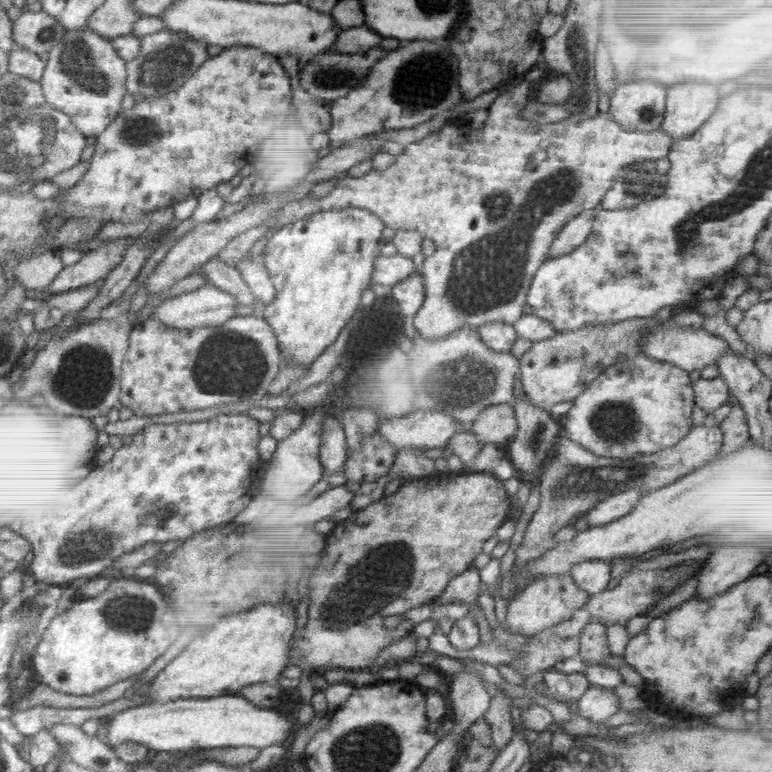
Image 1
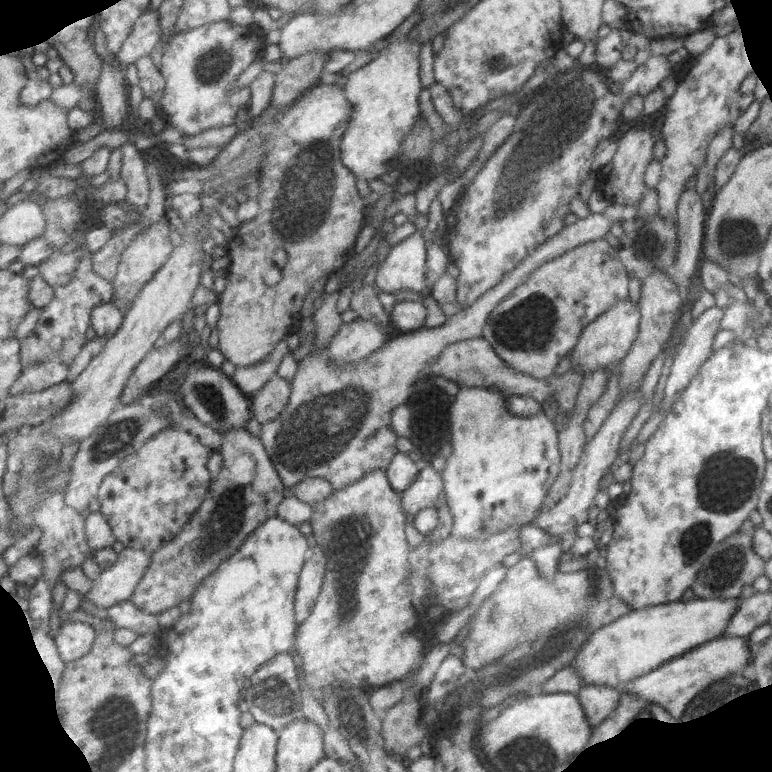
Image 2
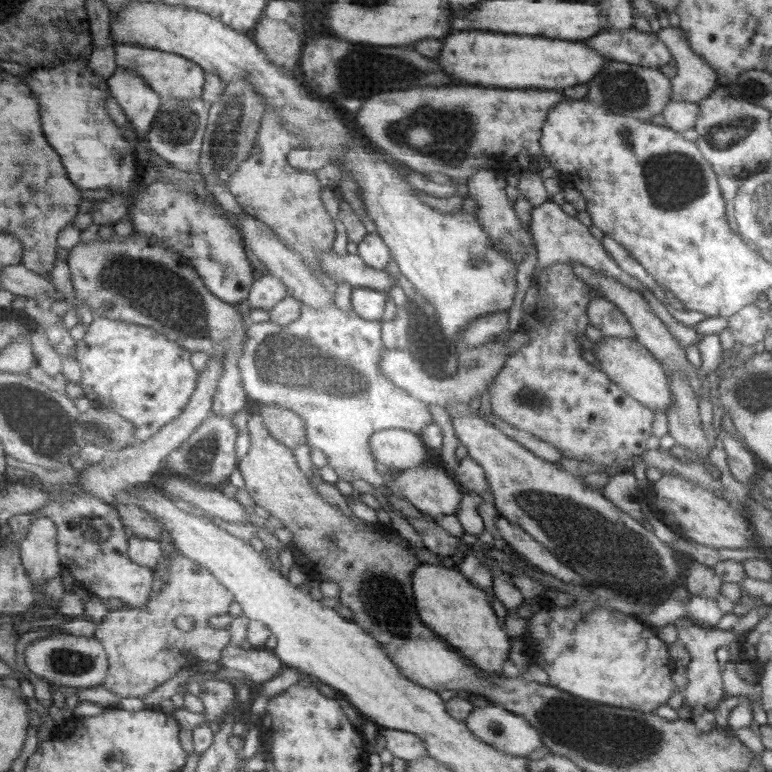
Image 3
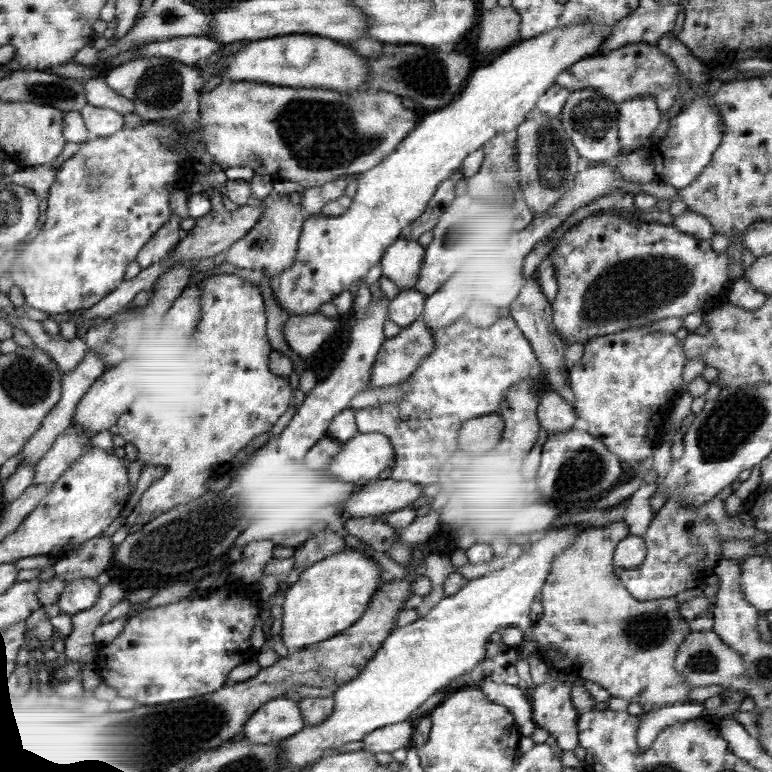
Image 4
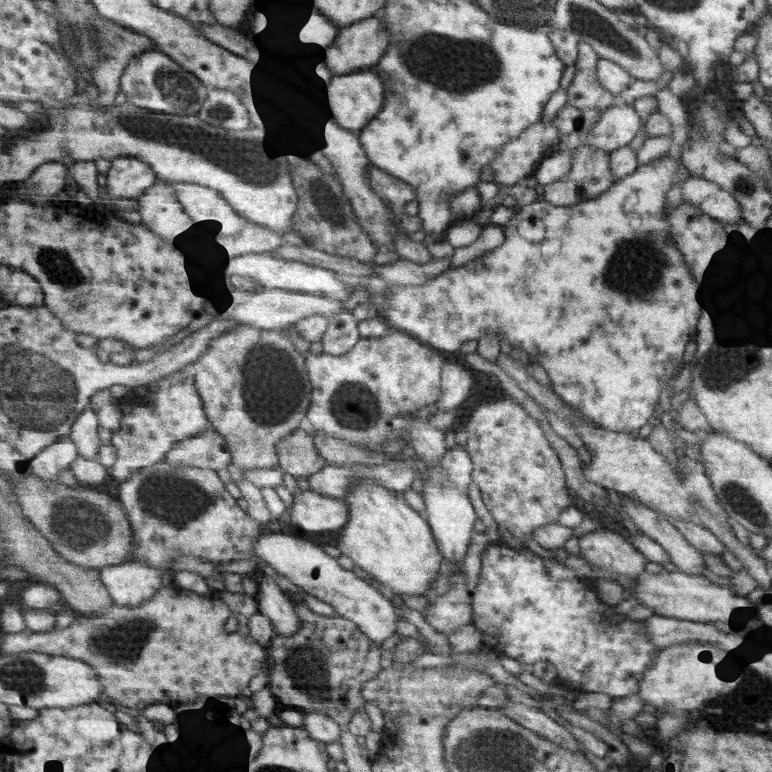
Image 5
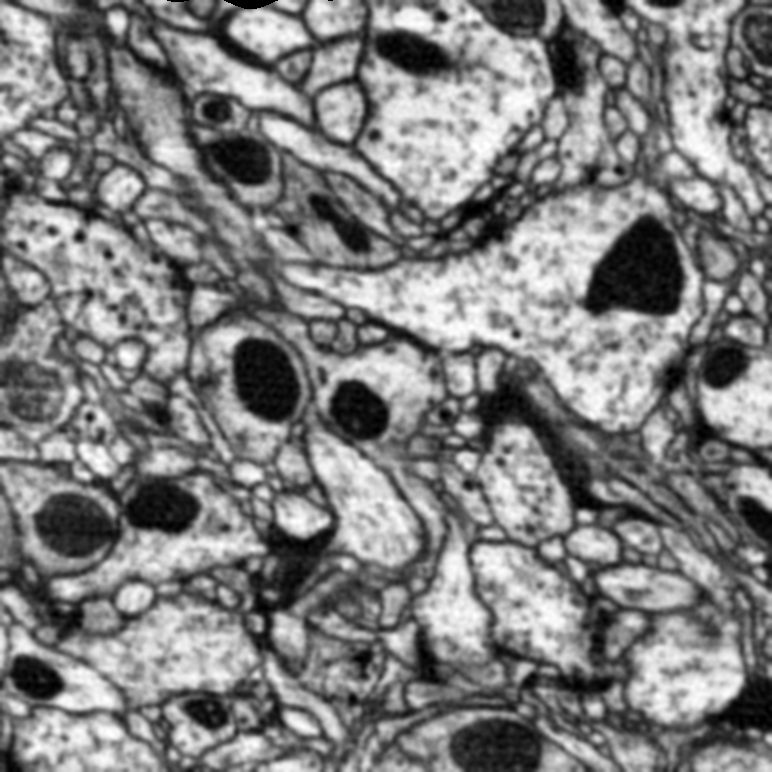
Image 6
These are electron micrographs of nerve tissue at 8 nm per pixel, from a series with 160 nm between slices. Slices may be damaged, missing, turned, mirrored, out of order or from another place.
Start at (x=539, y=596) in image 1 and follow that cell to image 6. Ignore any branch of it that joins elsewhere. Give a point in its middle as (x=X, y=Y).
(x=186, y=644)

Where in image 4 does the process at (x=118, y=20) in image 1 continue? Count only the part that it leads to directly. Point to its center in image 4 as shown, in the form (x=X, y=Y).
(x=99, y=94)

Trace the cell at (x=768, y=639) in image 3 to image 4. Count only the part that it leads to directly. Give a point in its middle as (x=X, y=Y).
(x=18, y=604)

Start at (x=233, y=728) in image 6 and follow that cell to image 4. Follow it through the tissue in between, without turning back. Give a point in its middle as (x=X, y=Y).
(x=551, y=710)

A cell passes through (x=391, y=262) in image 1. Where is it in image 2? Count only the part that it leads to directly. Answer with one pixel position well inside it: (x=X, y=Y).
(x=420, y=494)

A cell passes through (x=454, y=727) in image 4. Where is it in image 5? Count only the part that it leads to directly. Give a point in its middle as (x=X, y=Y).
(x=292, y=770)

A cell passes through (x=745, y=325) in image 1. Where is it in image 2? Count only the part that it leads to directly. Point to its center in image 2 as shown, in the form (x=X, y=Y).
(x=75, y=639)

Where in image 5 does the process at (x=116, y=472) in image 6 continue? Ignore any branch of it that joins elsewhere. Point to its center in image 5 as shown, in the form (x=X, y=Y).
(x=85, y=434)

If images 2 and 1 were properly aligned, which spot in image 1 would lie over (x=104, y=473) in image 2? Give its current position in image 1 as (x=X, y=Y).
(x=672, y=452)

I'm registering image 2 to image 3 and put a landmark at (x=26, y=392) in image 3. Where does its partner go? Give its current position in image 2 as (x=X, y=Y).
(x=45, y=504)

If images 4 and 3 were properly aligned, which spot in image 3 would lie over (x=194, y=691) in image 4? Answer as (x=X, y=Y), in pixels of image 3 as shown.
(x=577, y=691)

